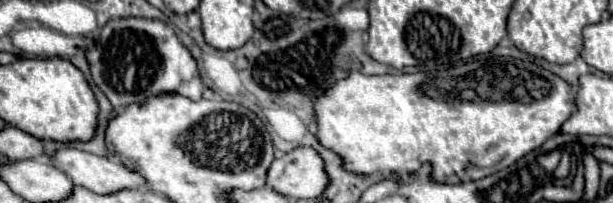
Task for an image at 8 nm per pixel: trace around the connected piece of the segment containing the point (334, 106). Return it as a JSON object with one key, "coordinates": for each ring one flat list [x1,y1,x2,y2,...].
{"coordinates":[[516,58,470,60,460,66,424,74,416,67,394,70,382,76,368,76,348,70,348,76,334,82,314,98,316,138,342,158,342,166,354,174,392,172,398,176,414,174,430,162,430,180,438,184,462,184,496,174,516,160,540,148,558,132,562,122,574,112,574,92,570,84,538,64]]}

